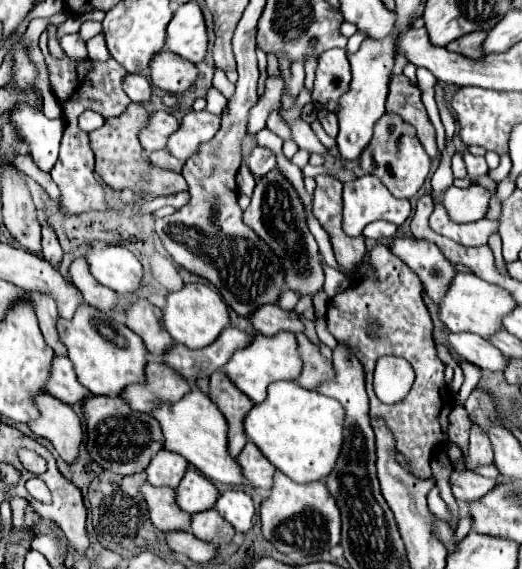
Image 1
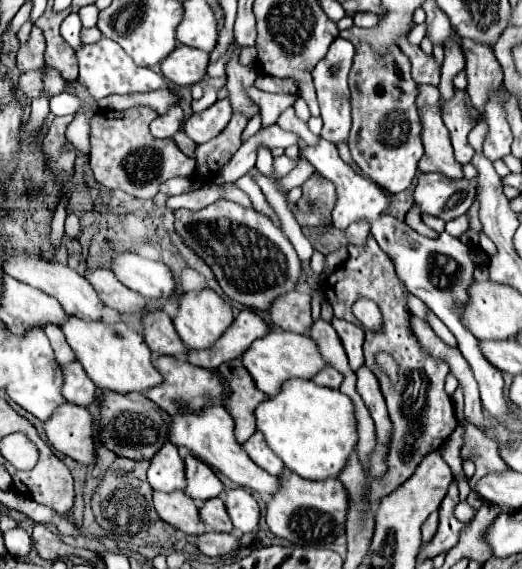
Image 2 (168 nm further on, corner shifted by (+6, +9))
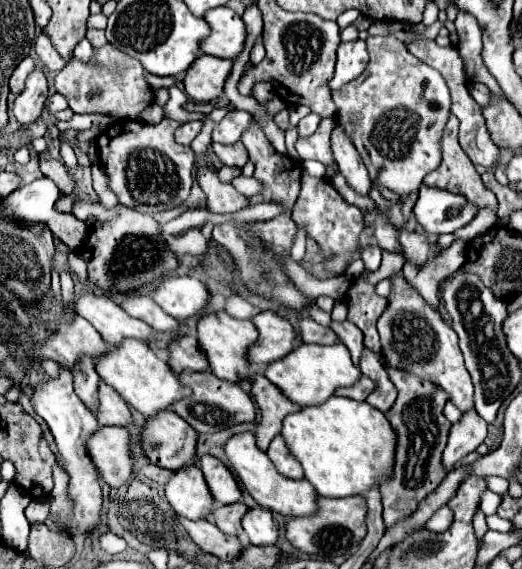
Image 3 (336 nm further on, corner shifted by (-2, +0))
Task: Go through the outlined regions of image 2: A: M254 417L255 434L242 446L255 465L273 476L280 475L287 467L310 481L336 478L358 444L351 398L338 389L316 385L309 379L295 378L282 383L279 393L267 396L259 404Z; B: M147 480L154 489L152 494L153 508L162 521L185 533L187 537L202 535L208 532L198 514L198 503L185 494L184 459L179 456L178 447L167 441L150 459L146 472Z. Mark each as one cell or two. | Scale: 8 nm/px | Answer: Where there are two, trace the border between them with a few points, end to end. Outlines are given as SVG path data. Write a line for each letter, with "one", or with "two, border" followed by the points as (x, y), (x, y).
A: two, border (256, 431), (262, 435), (268, 448), (284, 466)
B: two, border (154, 491), (169, 492), (175, 489), (183, 491)

